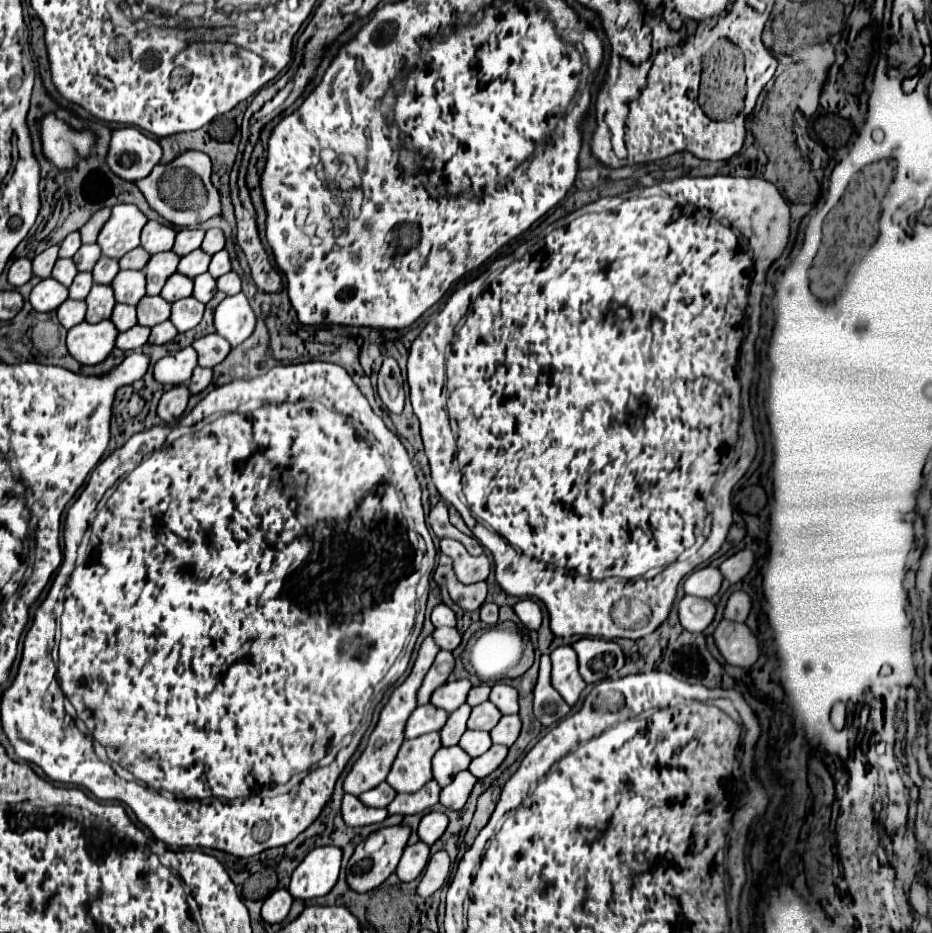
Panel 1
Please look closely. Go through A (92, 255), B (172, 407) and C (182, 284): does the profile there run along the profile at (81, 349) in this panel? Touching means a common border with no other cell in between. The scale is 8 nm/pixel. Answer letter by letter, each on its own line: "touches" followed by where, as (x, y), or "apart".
A: apart
B: apart
C: apart

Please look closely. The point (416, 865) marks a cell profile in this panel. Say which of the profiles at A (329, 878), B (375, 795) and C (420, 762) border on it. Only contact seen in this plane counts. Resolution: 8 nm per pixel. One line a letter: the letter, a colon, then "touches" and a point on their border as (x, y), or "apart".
A: apart
B: apart
C: apart

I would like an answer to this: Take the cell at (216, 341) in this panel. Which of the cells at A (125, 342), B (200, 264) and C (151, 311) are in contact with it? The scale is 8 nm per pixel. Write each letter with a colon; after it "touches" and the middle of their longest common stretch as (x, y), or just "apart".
A: apart
B: apart
C: apart

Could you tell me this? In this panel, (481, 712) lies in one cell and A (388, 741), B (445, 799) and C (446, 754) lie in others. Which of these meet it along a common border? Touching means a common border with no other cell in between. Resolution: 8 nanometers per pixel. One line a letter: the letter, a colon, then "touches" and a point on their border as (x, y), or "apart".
A: apart
B: apart
C: apart

